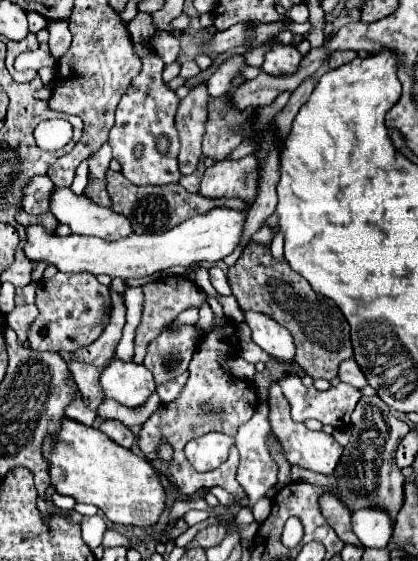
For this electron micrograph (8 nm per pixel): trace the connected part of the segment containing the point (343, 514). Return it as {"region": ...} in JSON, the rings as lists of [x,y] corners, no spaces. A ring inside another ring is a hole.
{"region":[[[323,492],[319,498],[319,508],[329,526],[337,532],[337,536],[347,544],[359,544],[357,536],[351,532],[351,514],[349,510],[339,502],[333,492]]]}

